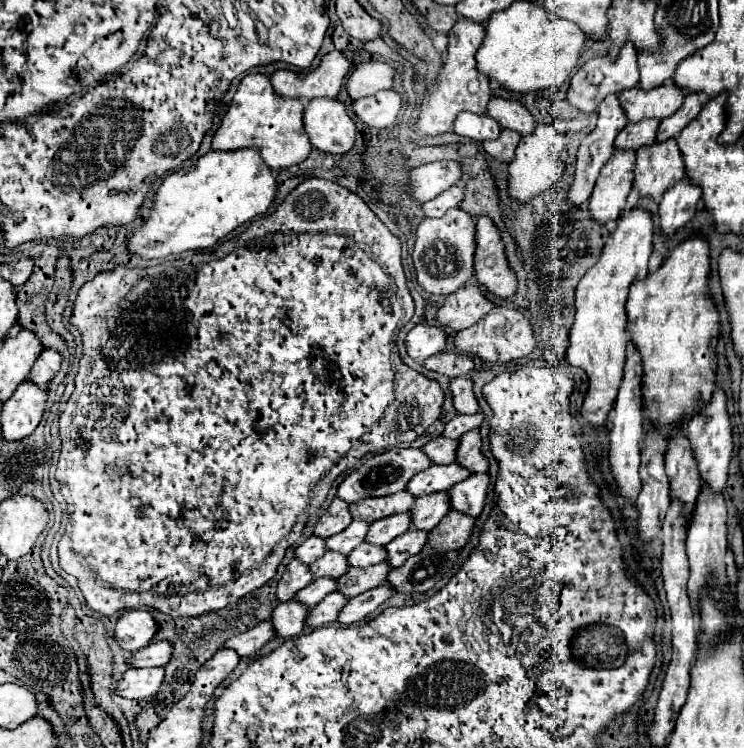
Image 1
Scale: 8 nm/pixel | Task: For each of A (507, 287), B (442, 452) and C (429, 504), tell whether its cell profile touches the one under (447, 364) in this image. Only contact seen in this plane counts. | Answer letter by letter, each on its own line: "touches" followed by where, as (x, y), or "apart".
A: apart
B: apart
C: apart

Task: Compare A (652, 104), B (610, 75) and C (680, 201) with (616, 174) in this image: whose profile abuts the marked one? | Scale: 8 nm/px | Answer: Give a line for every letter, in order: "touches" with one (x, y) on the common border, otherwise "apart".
A: apart
B: apart
C: apart

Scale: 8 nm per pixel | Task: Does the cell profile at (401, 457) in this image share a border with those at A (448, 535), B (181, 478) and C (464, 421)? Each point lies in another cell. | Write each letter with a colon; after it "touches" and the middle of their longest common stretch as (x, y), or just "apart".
A: apart
B: touches (384, 449)
C: apart

